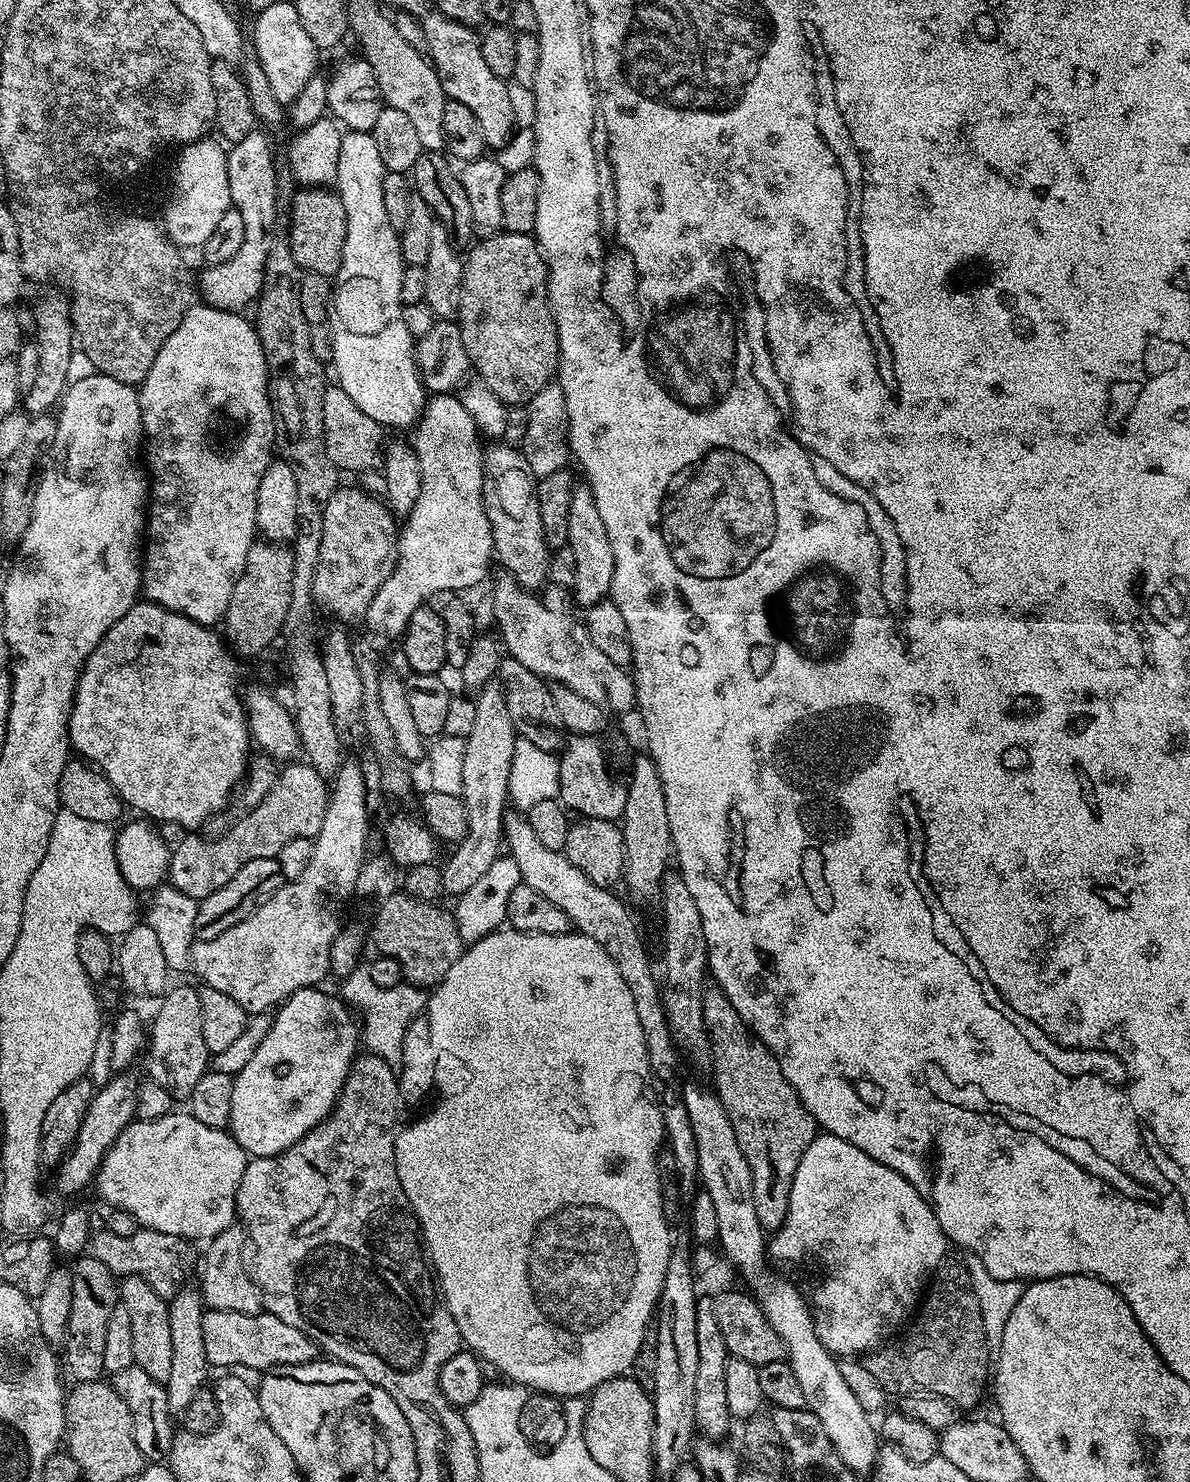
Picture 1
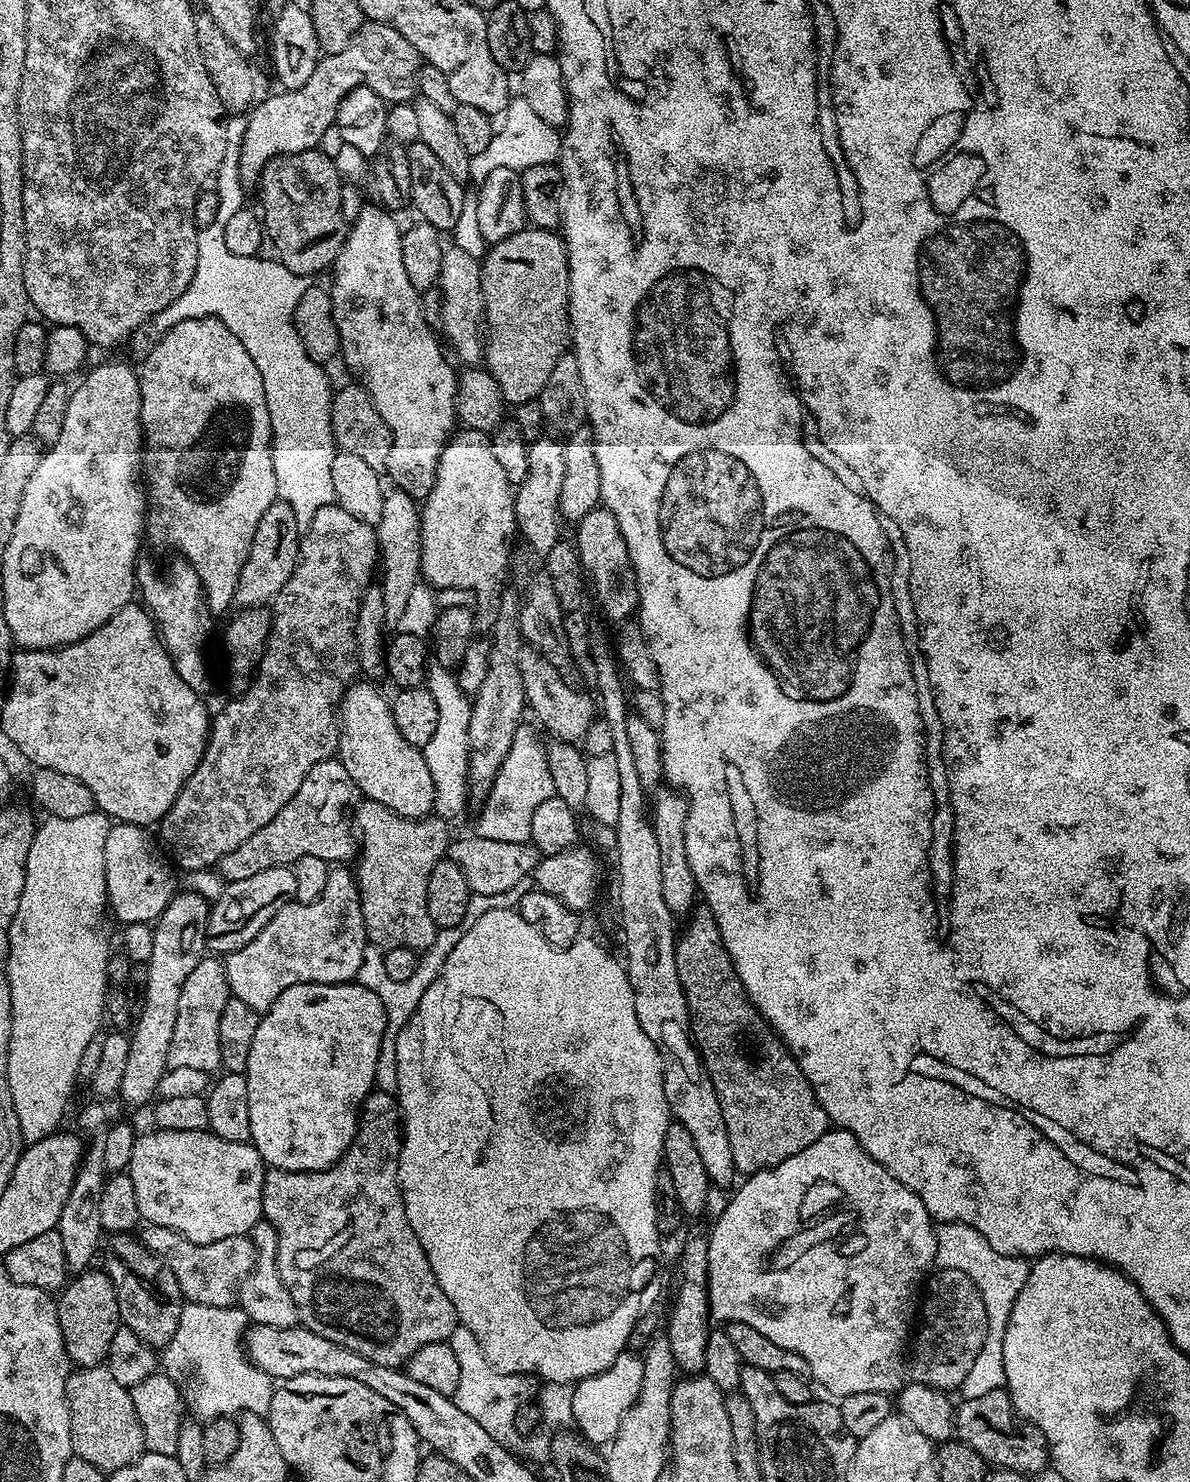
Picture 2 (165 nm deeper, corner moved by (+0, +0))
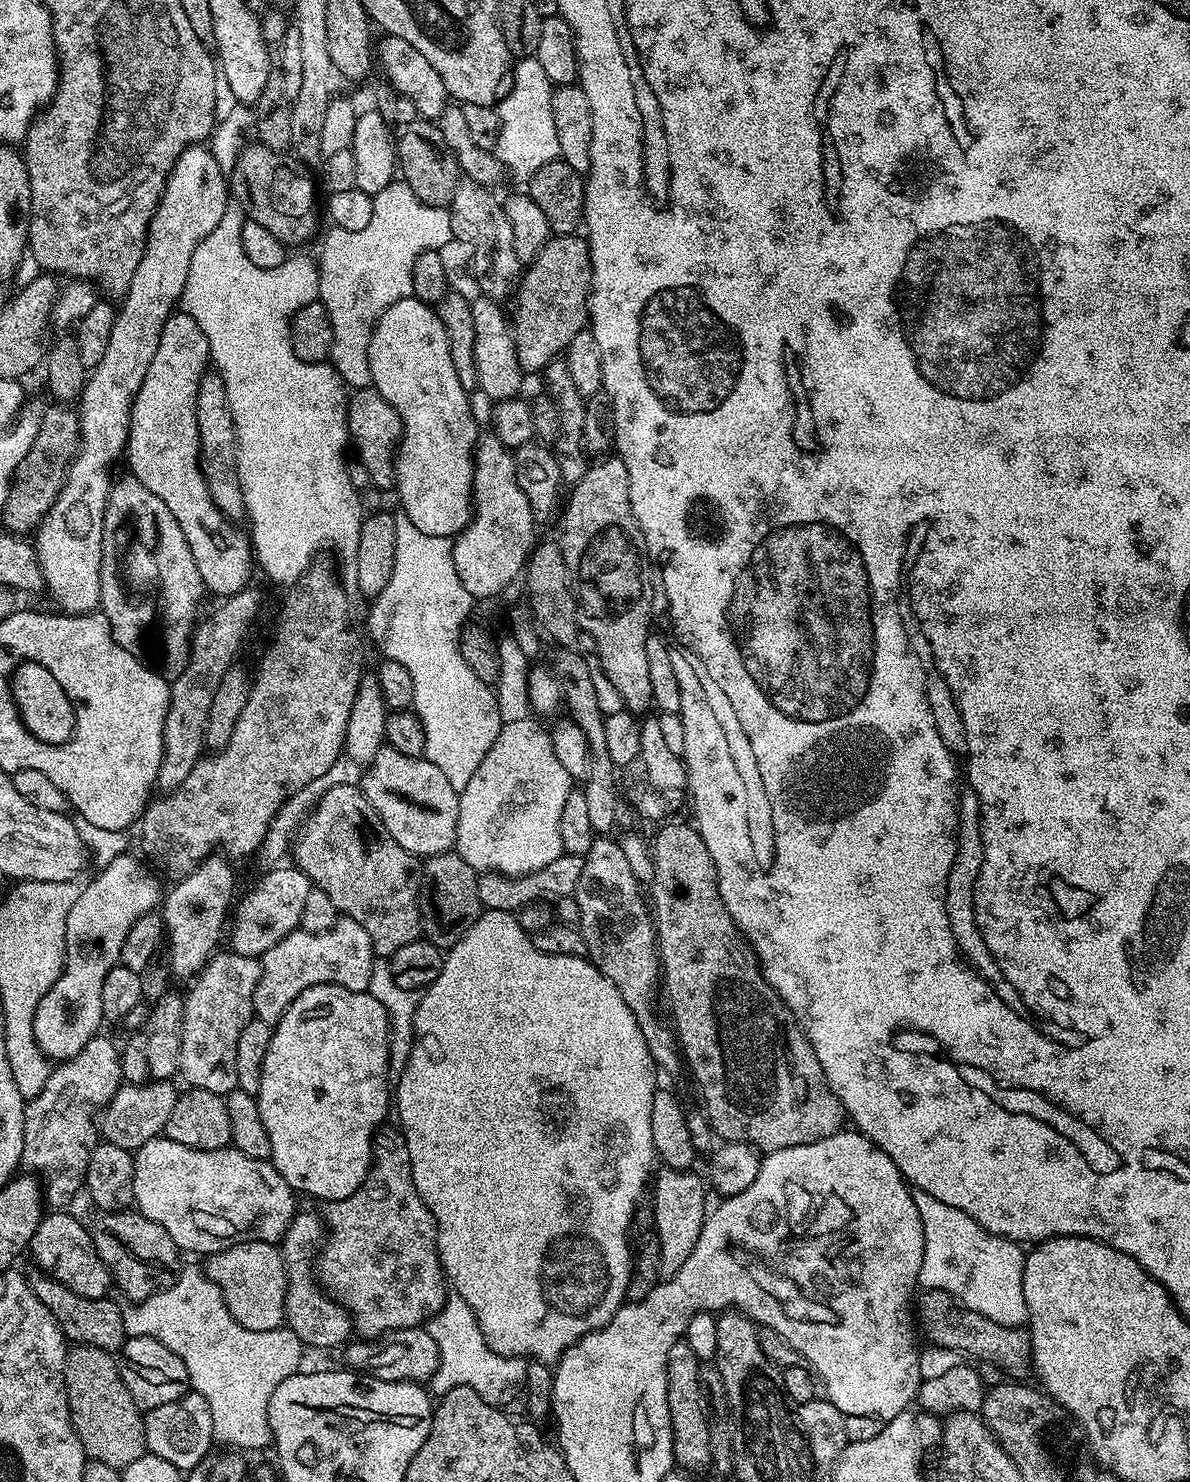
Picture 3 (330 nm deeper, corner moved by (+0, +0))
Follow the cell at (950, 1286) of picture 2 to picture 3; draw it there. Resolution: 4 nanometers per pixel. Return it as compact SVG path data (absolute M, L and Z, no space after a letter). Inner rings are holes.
M927 1289L919 1293L914 1304L918 1313L918 1324L928 1335L927 1343L946 1350L963 1353L965 1357L977 1356L997 1364L1004 1372L1012 1372L1030 1356L1030 1336L1023 1327L1007 1328L990 1318L964 1307L955 1297L940 1289Z

